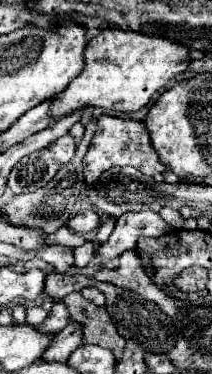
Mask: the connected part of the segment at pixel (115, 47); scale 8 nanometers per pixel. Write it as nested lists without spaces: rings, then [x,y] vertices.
[[[109,27],[89,41],[85,49],[83,73],[67,85],[53,101],[53,117],[67,115],[77,107],[93,105],[115,111],[137,111],[149,103],[155,91],[167,85],[171,77],[189,69],[191,49],[169,41],[169,37],[149,37],[149,33],[137,33],[129,29]]]

